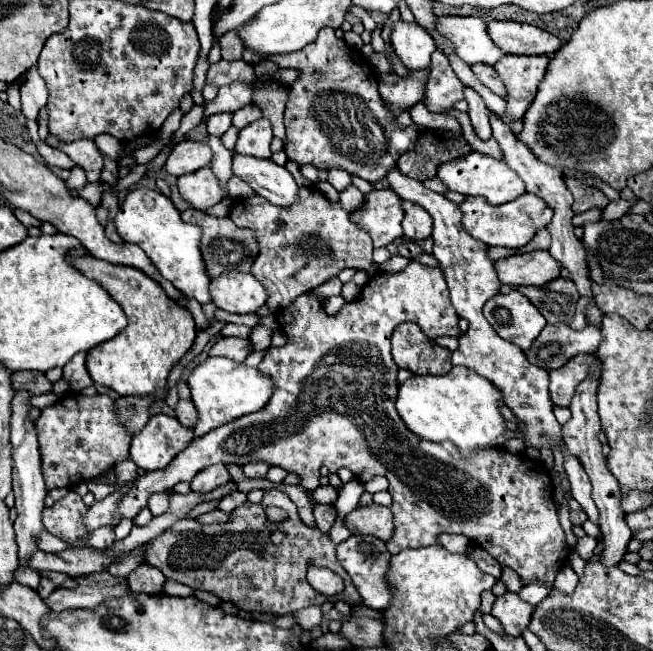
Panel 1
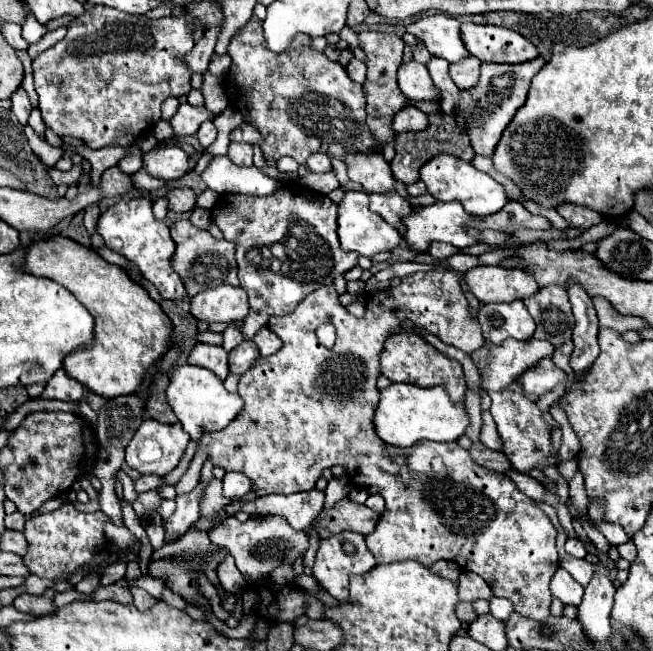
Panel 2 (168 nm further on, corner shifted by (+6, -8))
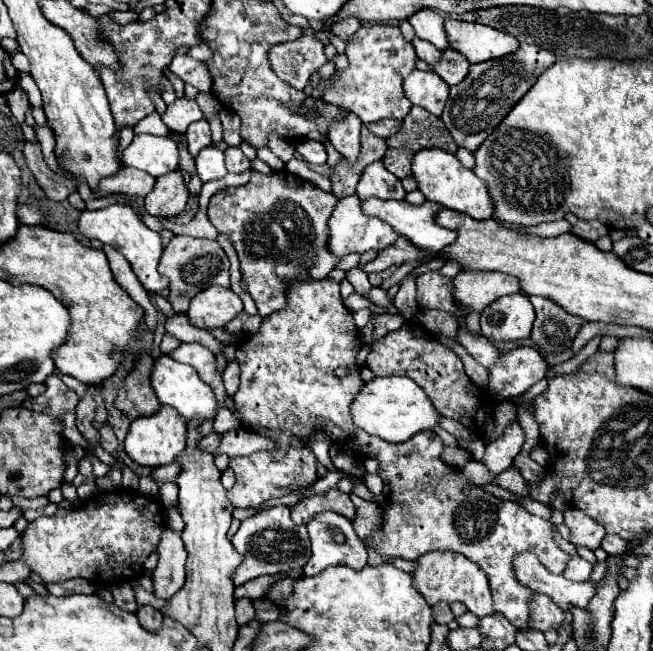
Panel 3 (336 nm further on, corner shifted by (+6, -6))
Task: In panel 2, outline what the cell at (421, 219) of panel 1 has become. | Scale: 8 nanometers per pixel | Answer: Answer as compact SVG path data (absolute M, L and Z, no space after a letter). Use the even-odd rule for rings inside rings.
M370 193L368 197L370 197L370 209L374 213L378 213L386 223L396 227L404 235L404 231L406 231L404 229L404 219L412 211L410 203L402 195L398 195L398 193L392 193L392 195Z

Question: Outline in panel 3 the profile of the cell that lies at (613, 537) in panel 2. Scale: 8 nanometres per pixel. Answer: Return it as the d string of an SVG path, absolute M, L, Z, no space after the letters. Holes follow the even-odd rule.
M564 509L564 523L570 529L570 543L576 547L588 547L594 551L600 547L600 541L606 535L602 525L594 523L580 509Z

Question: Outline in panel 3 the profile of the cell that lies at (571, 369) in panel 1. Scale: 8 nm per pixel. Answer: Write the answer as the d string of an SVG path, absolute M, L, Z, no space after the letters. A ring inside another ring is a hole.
M516 347L502 353L488 373L488 391L492 395L502 399L520 397L544 379L546 361L534 347Z

